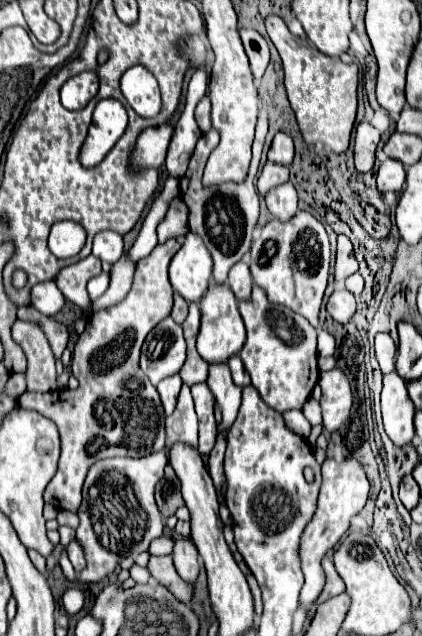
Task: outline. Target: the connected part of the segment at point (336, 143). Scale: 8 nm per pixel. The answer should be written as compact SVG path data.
M268 16L266 18L266 32L270 40L274 42L282 64L284 64L284 86L288 92L288 100L292 104L292 110L298 118L298 126L302 132L302 138L306 144L316 144L322 142L324 146L330 146L334 152L344 152L350 142L350 132L354 126L356 118L356 90L358 90L358 66L356 64L344 64L340 60L334 60L326 54L322 54L318 48L314 48L308 42L306 33L301 23L295 18L295 30L290 30L289 26L280 16Z

